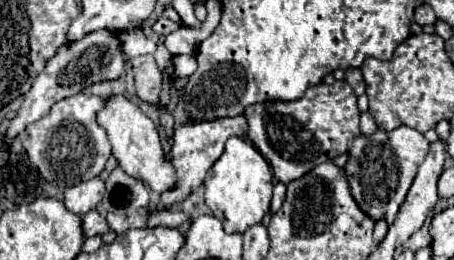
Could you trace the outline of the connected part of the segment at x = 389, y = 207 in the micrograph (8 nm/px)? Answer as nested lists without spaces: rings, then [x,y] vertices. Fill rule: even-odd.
[[[399,126],[391,132],[377,130],[373,136],[355,138],[345,164],[353,198],[359,202],[359,206],[363,206],[363,210],[367,210],[367,214],[371,214],[371,218],[385,218],[391,224],[427,152],[429,142],[425,136],[409,126]]]

